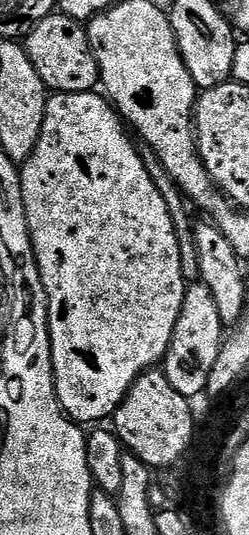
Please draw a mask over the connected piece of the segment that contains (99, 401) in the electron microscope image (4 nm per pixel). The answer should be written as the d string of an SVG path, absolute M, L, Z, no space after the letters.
M52 92L47 99L41 139L37 141L37 147L31 158L22 162L19 175L32 251L35 253L36 265L48 299L48 331L52 343L52 375L55 379L57 399L64 413L76 423L84 423L83 421L103 423L106 422L103 421L106 417L107 420L114 418L115 412L119 410L119 404L131 390L132 383L142 373L156 368L162 362L169 351L169 343L173 339L173 331L181 315L181 303L185 299L189 284L182 275L181 247L178 246L178 237L174 231L173 219L170 218L169 207L166 206L165 199L162 198L161 192L157 191L156 184L146 171L140 150L131 142L130 136L132 137L132 134L125 128L114 104L102 92Z

